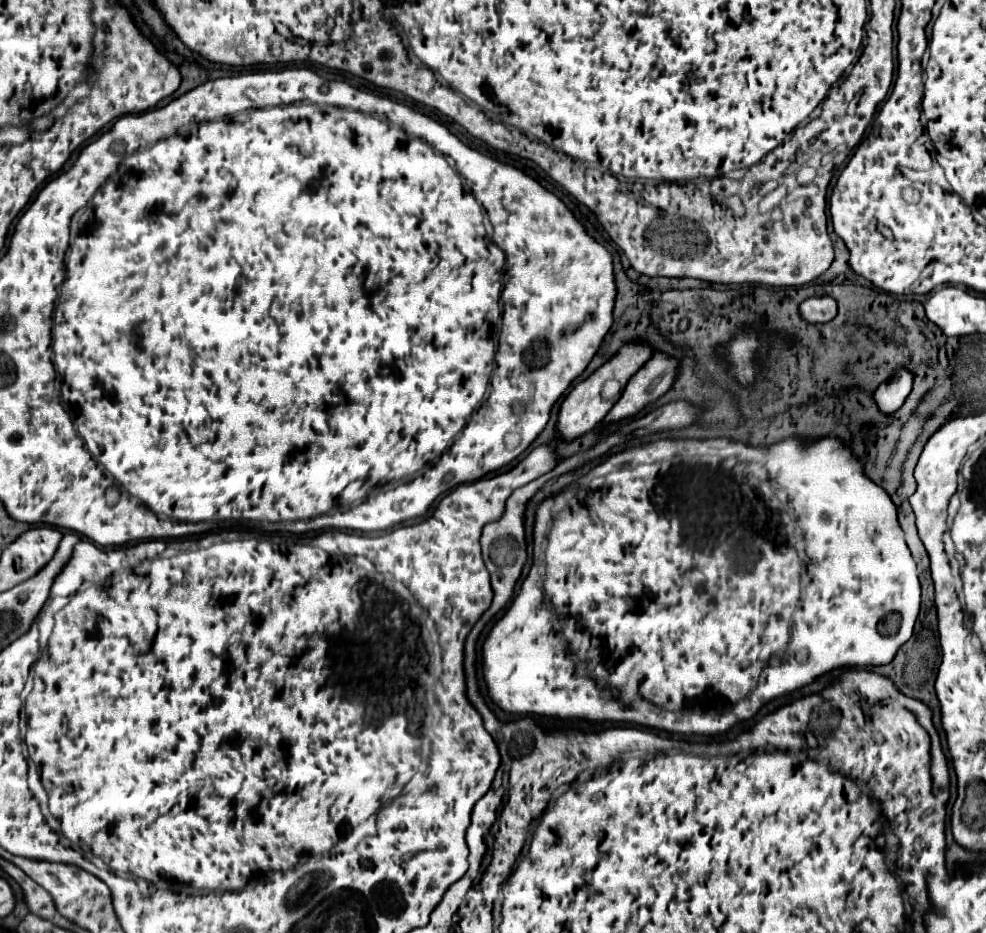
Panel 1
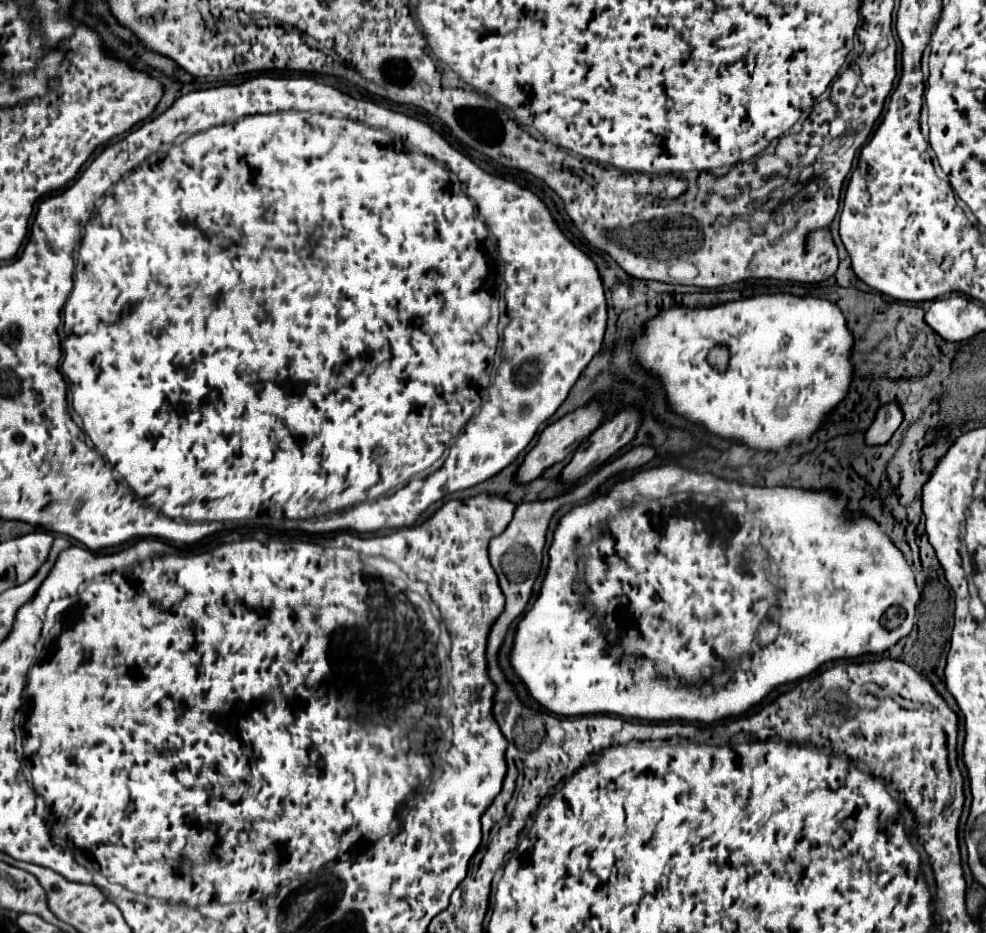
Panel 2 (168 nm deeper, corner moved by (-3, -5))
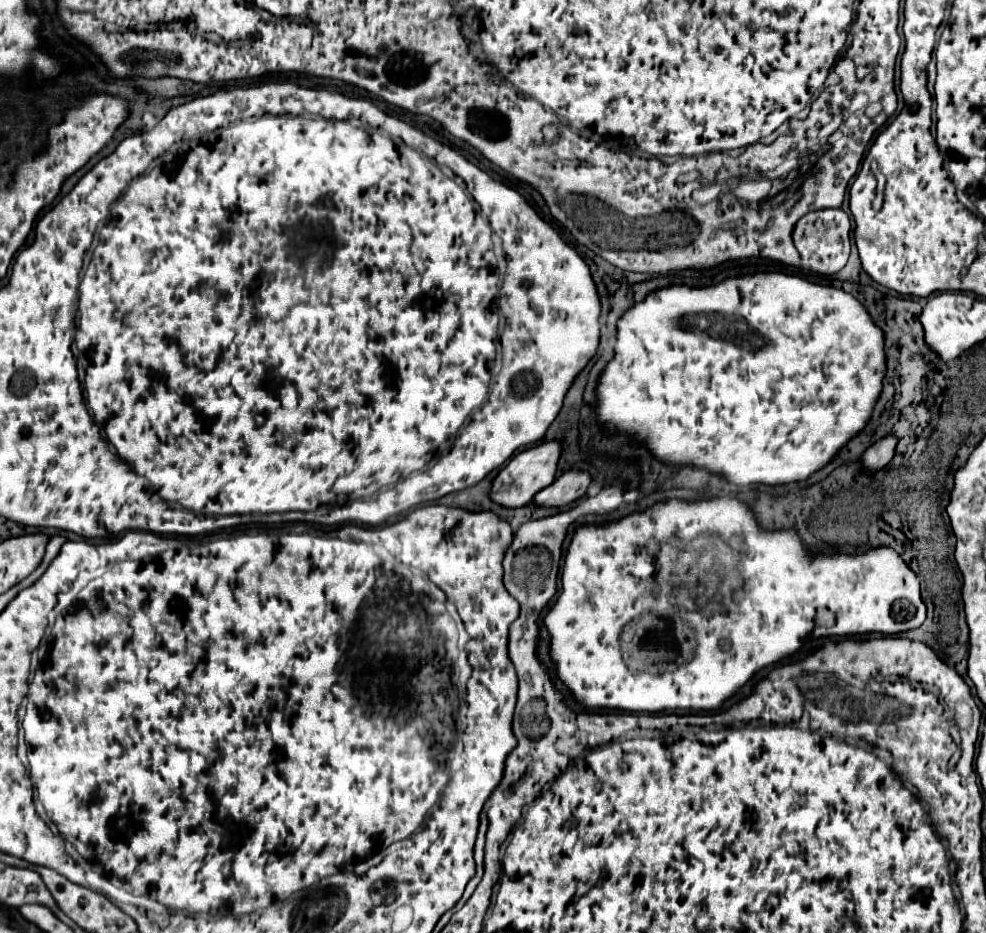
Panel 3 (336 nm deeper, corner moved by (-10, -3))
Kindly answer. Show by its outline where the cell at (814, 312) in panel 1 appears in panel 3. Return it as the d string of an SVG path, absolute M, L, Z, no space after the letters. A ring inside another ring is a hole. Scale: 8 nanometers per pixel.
M764 272L754 276L726 278L724 282L710 288L668 286L648 294L644 302L634 304L618 320L618 342L614 346L614 358L606 364L596 390L600 398L598 418L610 430L630 432L638 436L638 440L642 440L662 462L702 466L710 472L724 474L726 480L730 480L740 488L750 484L776 486L776 484L786 484L790 480L806 480L812 472L826 466L832 460L832 456L866 426L866 420L870 418L874 402L878 400L882 390L884 372L886 372L886 364L884 364L882 330L872 322L864 306L854 296L842 290L836 290L830 286L818 286L800 276L790 276L782 272Z

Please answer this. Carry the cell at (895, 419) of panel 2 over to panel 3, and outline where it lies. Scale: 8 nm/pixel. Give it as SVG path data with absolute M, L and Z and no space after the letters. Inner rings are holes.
M886 436L878 442L874 442L864 454L862 454L862 466L866 468L866 472L876 472L884 466L888 466L888 462L894 456L894 448L896 448L896 436Z

